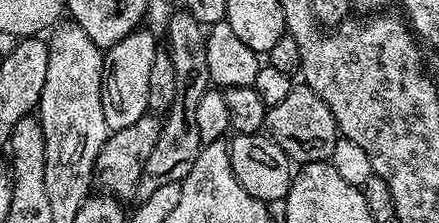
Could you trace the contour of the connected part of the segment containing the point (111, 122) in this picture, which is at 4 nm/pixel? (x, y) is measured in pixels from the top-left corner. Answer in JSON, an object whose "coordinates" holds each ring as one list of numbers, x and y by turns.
{"coordinates":[[147,28,136,30,130,36,107,47,104,56,102,88,102,116,106,116,109,131,127,128,143,114,149,113,149,73,158,49,156,38]]}

